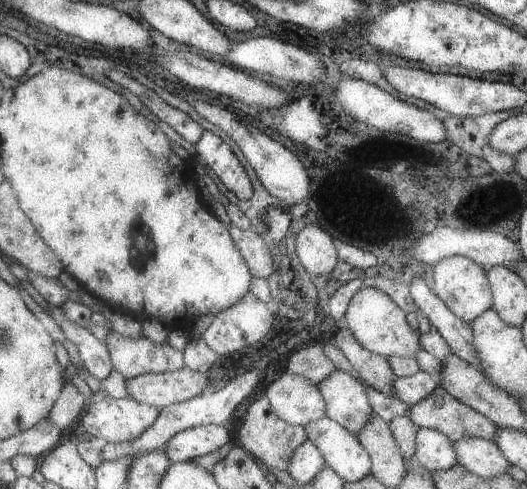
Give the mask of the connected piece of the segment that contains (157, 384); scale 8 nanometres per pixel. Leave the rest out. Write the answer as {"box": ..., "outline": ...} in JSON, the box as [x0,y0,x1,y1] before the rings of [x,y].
{"box":[127,366,211,410],"outline":[[[187,366],[174,372],[149,373],[127,378],[127,389],[129,389],[129,393],[131,393],[131,399],[158,407],[161,410],[169,405],[193,400],[197,396],[203,395],[207,392],[207,389],[205,389],[207,385],[211,384],[209,383],[209,377],[207,377],[206,373],[193,371]]]}

